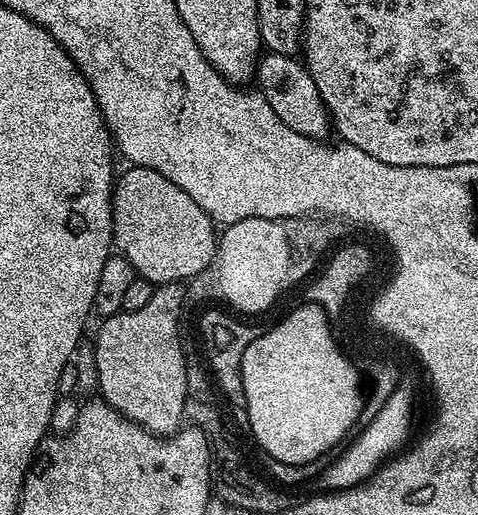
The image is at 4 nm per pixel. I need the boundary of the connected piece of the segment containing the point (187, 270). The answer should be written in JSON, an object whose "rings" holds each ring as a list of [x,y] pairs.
{"rings":[[[134,166],[126,170],[124,176],[122,173],[116,179],[111,194],[111,235],[118,255],[134,266],[136,277],[156,286],[184,282],[199,275],[202,277],[210,269],[217,247],[217,228],[209,214],[205,214],[205,210],[201,210],[201,206],[197,206],[181,186],[173,186],[173,182],[157,174],[157,170]]]}

